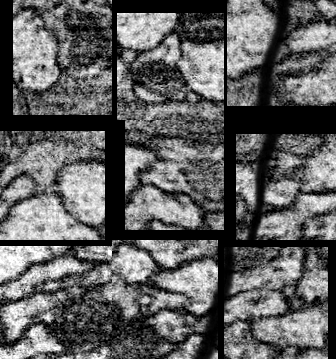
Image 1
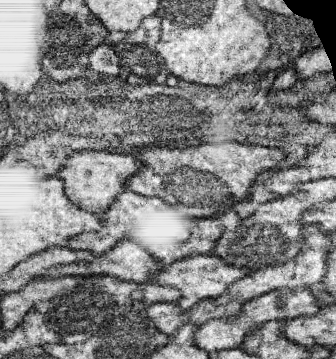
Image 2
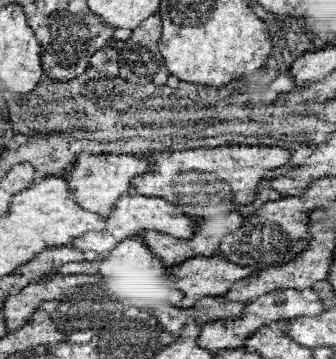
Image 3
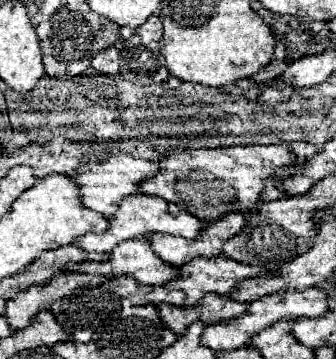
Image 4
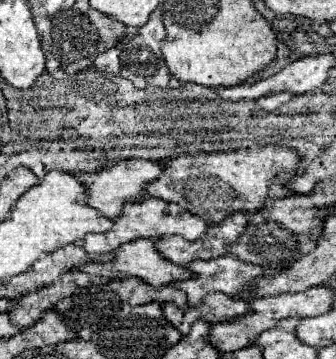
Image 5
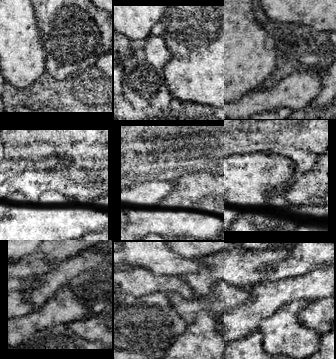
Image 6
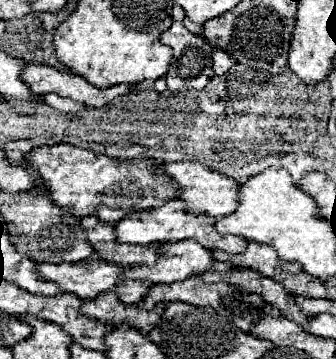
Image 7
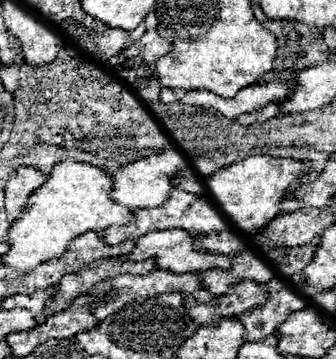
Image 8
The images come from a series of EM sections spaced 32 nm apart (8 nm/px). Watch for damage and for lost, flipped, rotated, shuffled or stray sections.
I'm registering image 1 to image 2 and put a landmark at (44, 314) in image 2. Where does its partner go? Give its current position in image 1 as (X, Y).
(53, 323)

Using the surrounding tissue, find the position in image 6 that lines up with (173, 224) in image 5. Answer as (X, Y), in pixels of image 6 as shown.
(182, 220)

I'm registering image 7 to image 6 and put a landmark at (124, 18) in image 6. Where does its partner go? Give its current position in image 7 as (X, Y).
(212, 5)

